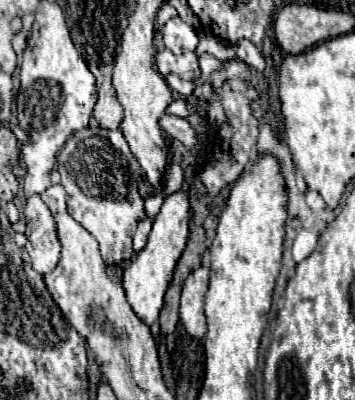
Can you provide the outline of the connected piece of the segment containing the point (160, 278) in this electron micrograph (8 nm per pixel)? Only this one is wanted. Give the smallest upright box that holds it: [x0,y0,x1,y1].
[122,192,190,324]

